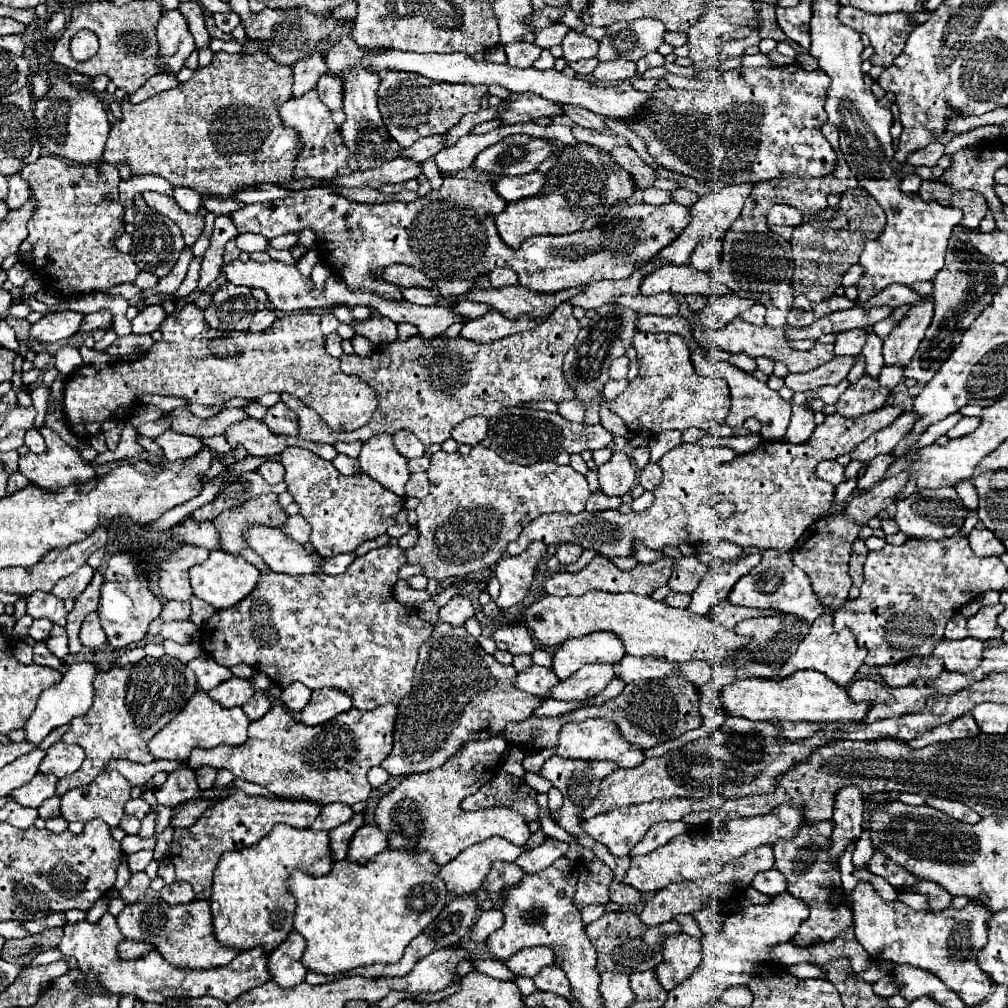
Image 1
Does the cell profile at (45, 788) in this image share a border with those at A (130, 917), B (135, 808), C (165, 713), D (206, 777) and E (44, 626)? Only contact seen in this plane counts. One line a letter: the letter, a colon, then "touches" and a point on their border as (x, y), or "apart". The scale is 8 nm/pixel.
A: apart
B: apart
C: touches (55, 786)
D: apart
E: apart

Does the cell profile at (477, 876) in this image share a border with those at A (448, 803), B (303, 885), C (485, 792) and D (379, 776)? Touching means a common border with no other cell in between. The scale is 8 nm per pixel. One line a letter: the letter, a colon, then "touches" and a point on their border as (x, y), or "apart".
A: touches (480, 842)
B: touches (443, 881)
C: apart
D: apart

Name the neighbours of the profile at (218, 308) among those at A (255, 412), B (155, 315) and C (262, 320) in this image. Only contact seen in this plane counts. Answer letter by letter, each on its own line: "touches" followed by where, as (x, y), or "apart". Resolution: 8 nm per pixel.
A: apart
B: apart
C: touches (251, 318)

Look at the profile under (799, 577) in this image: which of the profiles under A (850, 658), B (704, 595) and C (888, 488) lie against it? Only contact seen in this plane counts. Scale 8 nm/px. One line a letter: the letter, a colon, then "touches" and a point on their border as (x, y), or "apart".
A: touches (819, 616)
B: touches (744, 575)
C: touches (809, 581)

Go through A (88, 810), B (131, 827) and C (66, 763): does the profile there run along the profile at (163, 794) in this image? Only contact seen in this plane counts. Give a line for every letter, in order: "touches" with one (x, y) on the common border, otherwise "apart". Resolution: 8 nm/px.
A: apart
B: apart
C: apart

